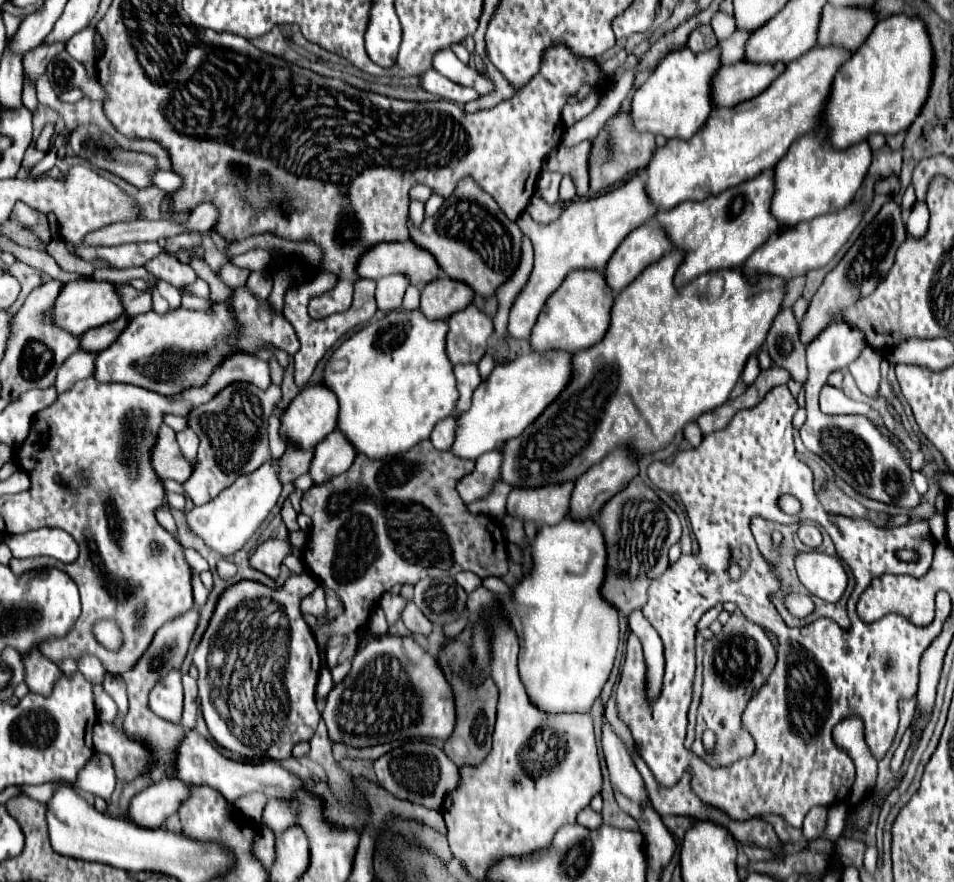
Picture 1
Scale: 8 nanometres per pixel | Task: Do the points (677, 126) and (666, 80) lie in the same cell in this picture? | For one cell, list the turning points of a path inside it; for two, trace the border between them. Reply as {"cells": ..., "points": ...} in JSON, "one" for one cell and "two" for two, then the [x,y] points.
{"cells":"one","points":[[661,102]]}

